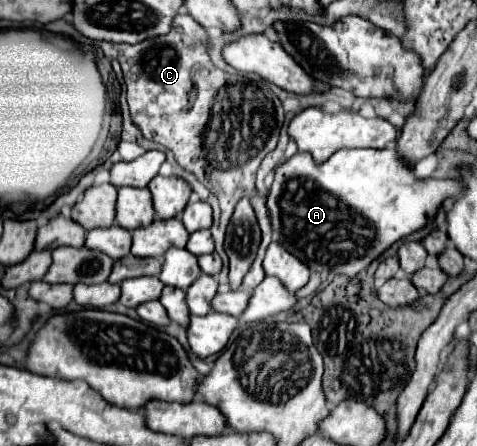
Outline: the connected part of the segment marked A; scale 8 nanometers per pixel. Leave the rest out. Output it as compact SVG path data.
M395 147L341 149L323 165L317 165L307 153L297 153L279 165L275 169L267 207L273 221L273 239L301 259L311 271L333 271L337 275L355 277L393 243L427 227L437 217L441 205L459 191L461 181L455 179L417 179L411 165L395 151Z

